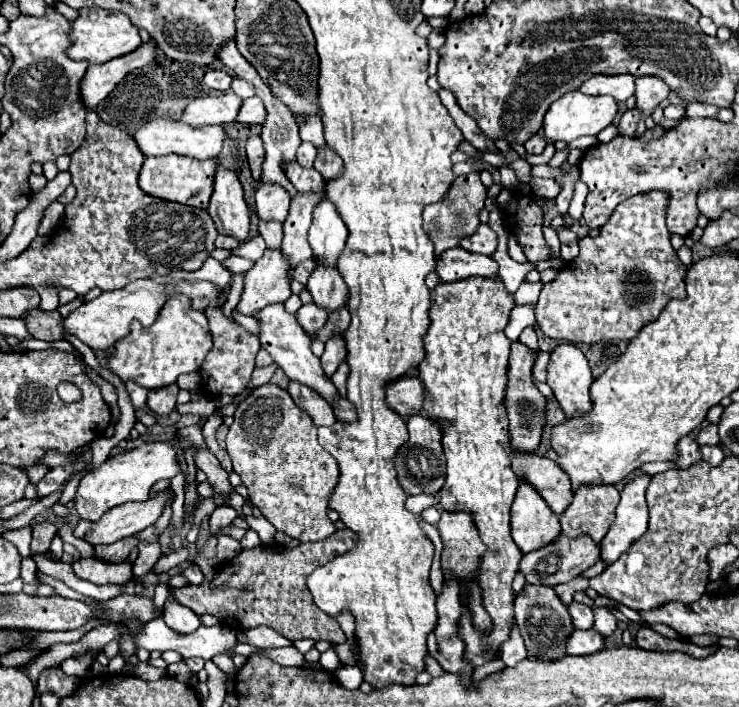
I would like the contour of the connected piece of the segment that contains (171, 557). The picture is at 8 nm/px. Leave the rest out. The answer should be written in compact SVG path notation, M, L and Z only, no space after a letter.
M185 548L177 550L177 552L171 552L171 554L163 554L163 556L155 562L155 566L151 568L151 572L155 572L155 574L169 572L169 570L175 568L177 564L181 564L183 560L187 560L187 550L185 550Z

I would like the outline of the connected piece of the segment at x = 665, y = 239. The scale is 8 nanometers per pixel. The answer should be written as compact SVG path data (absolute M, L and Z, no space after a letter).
M653 190L653 192L639 194L639 196L631 196L623 204L619 204L615 208L613 216L601 228L601 234L597 238L585 236L583 240L579 240L579 246L581 246L579 256L575 260L567 262L567 266L563 270L559 270L557 278L553 282L545 284L543 290L541 290L541 296L539 296L539 302L537 302L537 308L535 308L535 316L537 316L539 328L541 328L541 332L545 336L555 338L555 340L563 340L563 342L571 342L571 344L593 344L593 342L605 342L605 340L631 340L631 338L635 338L641 332L643 326L647 326L649 322L657 320L657 316L669 304L669 300L673 300L673 298L685 298L685 266L679 262L675 250L669 244L669 236L671 234L669 234L669 230L665 226L667 206L669 206L669 194L665 190Z

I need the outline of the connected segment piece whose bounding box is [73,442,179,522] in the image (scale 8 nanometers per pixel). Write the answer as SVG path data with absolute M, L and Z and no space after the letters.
M145 442L141 448L133 448L119 456L109 456L101 466L91 470L79 484L73 498L75 510L81 520L97 522L107 510L125 502L143 502L149 498L149 490L163 478L173 478L179 472L175 448L163 442Z

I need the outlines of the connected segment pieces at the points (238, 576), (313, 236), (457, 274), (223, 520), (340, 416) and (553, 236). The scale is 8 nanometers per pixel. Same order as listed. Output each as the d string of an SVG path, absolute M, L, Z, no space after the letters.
M347 528L337 530L327 540L299 544L295 548L285 548L279 544L267 546L261 544L251 550L241 550L211 582L203 582L201 586L185 586L175 588L173 598L183 606L191 608L195 614L215 614L219 622L229 624L231 628L243 630L255 626L269 626L289 638L291 642L311 638L311 640L329 640L331 644L347 642L337 620L325 612L321 612L307 590L306 579L319 564L333 560L335 556L345 554L355 546L357 536Z
M323 198L313 210L313 224L309 228L309 244L313 248L313 256L329 266L335 266L345 240L347 226L335 210L335 204L329 198Z
M449 248L437 260L437 276L443 282L457 282L469 276L497 276L497 262L491 256L481 256L473 252L465 252L463 248Z
M217 506L217 508L215 508L215 512L213 512L213 514L211 514L211 518L209 518L211 536L215 536L215 532L217 532L217 530L221 530L221 528L229 526L237 516L239 516L239 514L237 514L237 510L235 510L235 508L231 508L231 506Z
M337 394L337 400L333 400L333 410L335 410L335 418L341 422L355 422L357 420L355 406L347 398L341 398L339 394Z
M547 226L547 228L543 228L543 234L545 234L547 244L549 244L551 250L553 250L553 258L559 258L559 246L561 246L561 242L559 242L559 238L557 238L557 232Z

